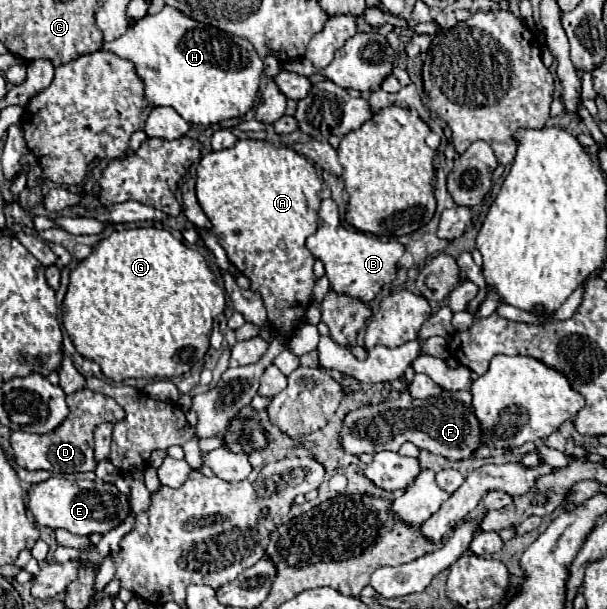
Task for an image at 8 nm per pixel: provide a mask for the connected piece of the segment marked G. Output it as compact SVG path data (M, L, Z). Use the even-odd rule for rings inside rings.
M155 227L115 229L99 241L91 255L71 271L69 287L61 303L63 327L75 349L101 365L105 377L121 383L129 377L171 379L187 373L209 349L215 317L225 309L225 293L199 251L185 247L169 231Z

